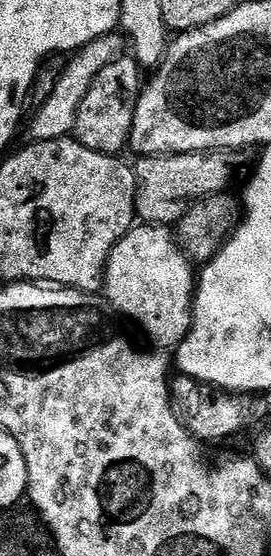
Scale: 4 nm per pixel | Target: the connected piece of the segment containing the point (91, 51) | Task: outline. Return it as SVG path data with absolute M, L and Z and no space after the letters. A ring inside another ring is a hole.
M118 31L104 35L77 50L67 60L64 75L60 75L60 83L56 83L56 91L52 91L48 103L44 103L44 107L33 114L34 122L30 125L31 138L34 141L51 141L71 136L78 112L84 103L84 95L88 95L88 87L92 87L96 75L100 75L100 71L104 71L108 63L116 63L116 59L120 59L123 55L124 37Z

